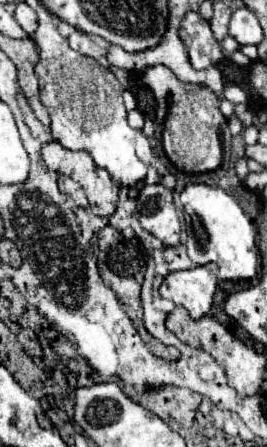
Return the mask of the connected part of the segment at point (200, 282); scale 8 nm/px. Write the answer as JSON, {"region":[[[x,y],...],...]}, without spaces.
{"region":[[[215,263],[193,267],[189,271],[169,273],[159,289],[165,299],[175,301],[185,307],[193,319],[201,319],[209,313],[213,305],[213,295],[217,289],[217,271]]]}

